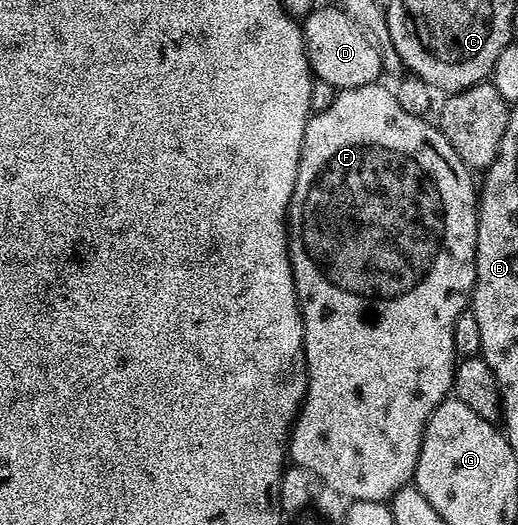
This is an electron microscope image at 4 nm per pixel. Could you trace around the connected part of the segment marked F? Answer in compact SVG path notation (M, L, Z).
M382 83L356 87L355 89L343 89L335 92L334 102L328 107L328 111L314 113L310 120L306 122L304 131L304 143L300 151L300 163L296 171L296 187L292 191L290 200L290 211L288 214L288 244L290 247L290 266L294 276L294 290L298 296L298 310L302 312L302 330L304 331L304 355L306 356L306 397L298 410L298 415L294 419L294 428L290 431L288 442L288 457L293 464L304 467L308 471L313 471L328 483L328 487L340 491L340 495L350 501L384 501L389 502L391 497L396 495L406 485L411 484L416 471L416 463L420 459L420 447L422 446L422 436L427 419L436 411L438 404L447 400L451 396L454 388L454 367L456 364L456 354L452 343L452 327L456 327L456 319L467 312L474 295L474 280L476 279L476 235L478 234L478 193L476 192L476 181L473 181L472 171L452 151L452 143L444 139L441 129L437 124L431 123L426 117L408 115L404 107L400 107L398 98L393 88L385 89Z

